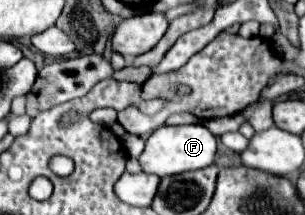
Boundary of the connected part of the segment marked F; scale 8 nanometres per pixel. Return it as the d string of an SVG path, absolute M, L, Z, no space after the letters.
M203 124L161 126L147 138L145 150L139 156L139 164L145 172L157 174L157 176L173 176L173 174L211 166L215 160L215 154L217 154L217 140Z

